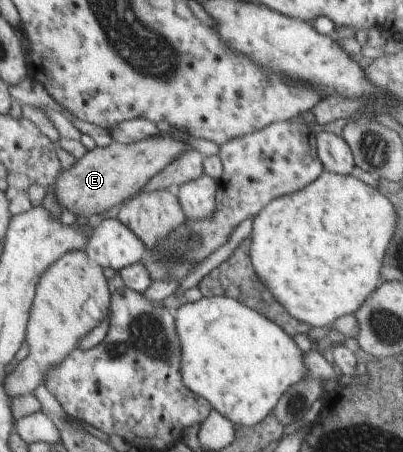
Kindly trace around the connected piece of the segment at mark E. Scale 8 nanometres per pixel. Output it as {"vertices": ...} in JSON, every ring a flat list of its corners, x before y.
{"vertices":[[173,127,174,131,171,133,163,133,159,131,155,137,149,137,149,139,143,139,143,141,137,141,137,143,120,144,113,142,108,146,97,146,92,150,87,150,87,153,77,160,75,165,71,165,69,169,61,168,57,179,55,179,55,197,57,197,57,203,61,209,69,209,71,213,75,215,84,215,90,220,94,220,101,213,113,209,115,205,121,205,125,203,127,199,131,199,135,196,145,185,147,185,150,179,153,179,161,169,165,169,167,165,171,165,183,151,187,151,186,141,193,140,193,135,187,131,177,131]]}

